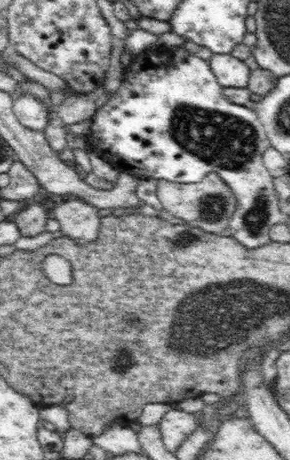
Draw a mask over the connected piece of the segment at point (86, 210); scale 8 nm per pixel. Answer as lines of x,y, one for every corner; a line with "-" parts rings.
62,198
62,203
53,208
59,221
59,235
70,237
77,245
91,243
97,239
101,224
98,208
78,198

